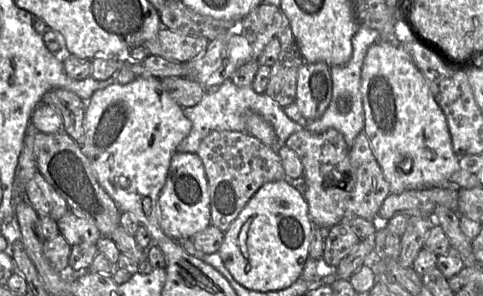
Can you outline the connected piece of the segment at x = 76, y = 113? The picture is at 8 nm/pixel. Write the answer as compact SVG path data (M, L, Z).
M63 88L47 91L41 104L51 106L59 111L63 125L62 129L81 147L85 141L85 102L78 95Z

